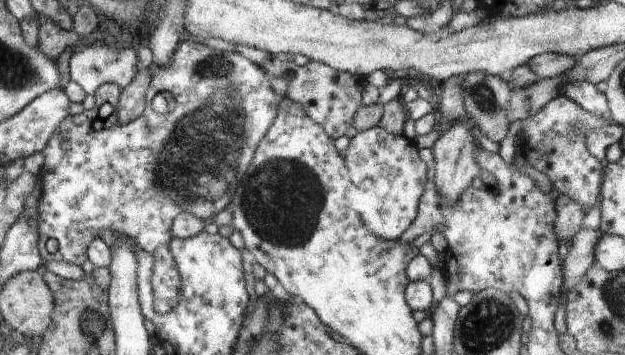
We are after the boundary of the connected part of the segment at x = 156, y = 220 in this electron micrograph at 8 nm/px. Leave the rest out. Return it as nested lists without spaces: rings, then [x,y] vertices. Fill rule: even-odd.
[[[194,38],[180,41],[178,50],[175,52],[175,55],[172,55],[170,65],[168,65],[168,67],[160,67],[160,71],[151,77],[151,83],[148,87],[147,95],[145,96],[146,110],[139,119],[132,121],[130,124],[120,124],[116,112],[111,113],[106,119],[99,117],[99,108],[104,103],[110,103],[112,107],[116,107],[118,94],[119,90],[116,83],[104,83],[94,94],[96,105],[94,105],[90,111],[85,110],[83,113],[69,115],[64,119],[56,135],[52,137],[47,150],[43,151],[44,167],[40,169],[38,175],[41,179],[41,189],[43,190],[39,200],[39,217],[37,218],[38,225],[36,225],[36,227],[38,227],[38,253],[46,263],[66,261],[66,263],[70,263],[70,265],[81,267],[83,263],[88,260],[87,251],[90,249],[91,243],[98,238],[98,233],[103,229],[112,229],[112,231],[116,231],[120,235],[132,239],[137,248],[144,249],[146,253],[150,253],[150,279],[151,287],[154,289],[155,309],[160,315],[164,315],[179,305],[182,291],[182,277],[180,276],[179,269],[176,268],[175,259],[171,253],[171,229],[175,219],[186,211],[186,213],[198,217],[200,220],[206,220],[208,217],[212,217],[214,213],[218,213],[218,211],[221,212],[222,209],[226,208],[226,205],[235,197],[235,193],[239,188],[240,179],[242,179],[242,175],[246,173],[246,167],[252,163],[254,153],[260,141],[262,141],[262,137],[268,133],[268,129],[270,129],[272,123],[274,123],[276,111],[278,111],[278,101],[280,101],[281,97],[278,97],[278,95],[272,91],[270,79],[266,77],[266,73],[264,73],[258,65],[254,65],[252,61],[248,61],[246,57],[243,57],[237,52],[218,51],[218,49],[212,49],[204,45],[201,40]],[[163,92],[171,93],[176,102],[174,110],[166,114],[157,113],[152,108],[154,97]]]

